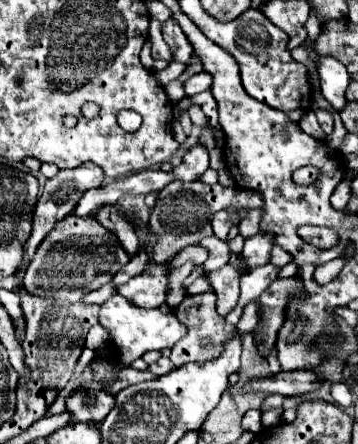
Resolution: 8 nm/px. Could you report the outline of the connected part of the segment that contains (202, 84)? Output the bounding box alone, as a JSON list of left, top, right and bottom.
[183,71,209,95]

